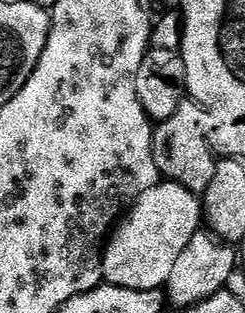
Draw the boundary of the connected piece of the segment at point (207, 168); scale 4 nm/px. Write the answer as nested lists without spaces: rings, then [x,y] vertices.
[[[187,99],[179,103],[179,111],[171,115],[171,119],[160,122],[153,131],[153,154],[155,155],[155,167],[158,174],[164,180],[174,181],[187,191],[203,195],[207,187],[211,187],[211,179],[215,179],[215,167],[218,158],[205,157],[207,139],[211,137],[211,125],[204,116],[201,116],[201,109],[198,103]]]

